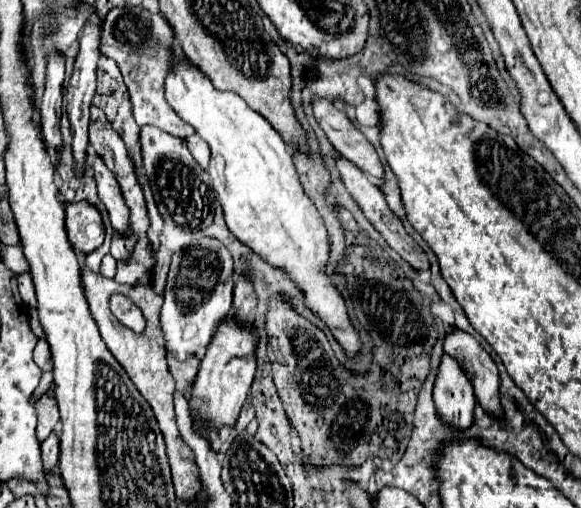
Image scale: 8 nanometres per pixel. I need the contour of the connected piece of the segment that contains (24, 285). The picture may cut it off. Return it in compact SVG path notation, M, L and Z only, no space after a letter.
M21 273L17 279L19 279L19 293L21 293L21 297L23 297L23 303L33 309L37 301L35 301L35 289L33 289L31 275L29 275L29 273Z

